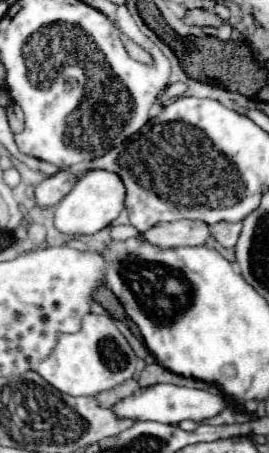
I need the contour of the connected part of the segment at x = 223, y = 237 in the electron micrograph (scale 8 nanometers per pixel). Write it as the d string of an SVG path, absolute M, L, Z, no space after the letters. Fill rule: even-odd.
M218 222L216 226L212 226L212 236L226 248L232 248L236 242L238 242L238 236L240 236L240 230L242 230L242 222Z

